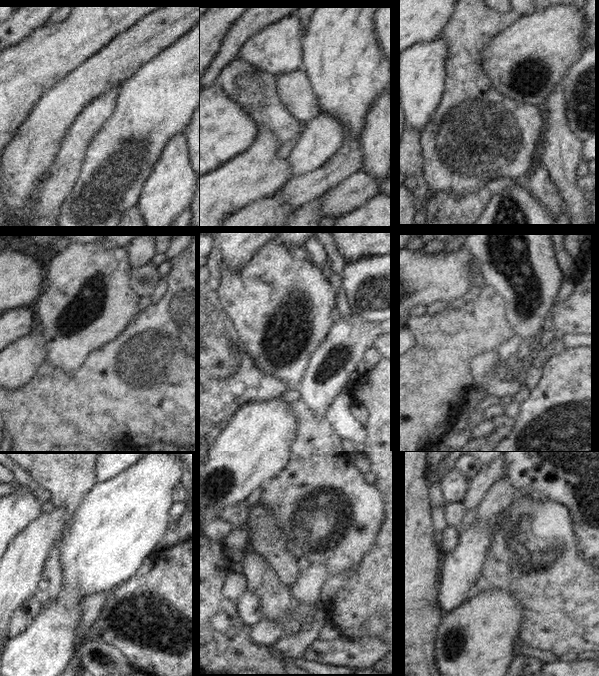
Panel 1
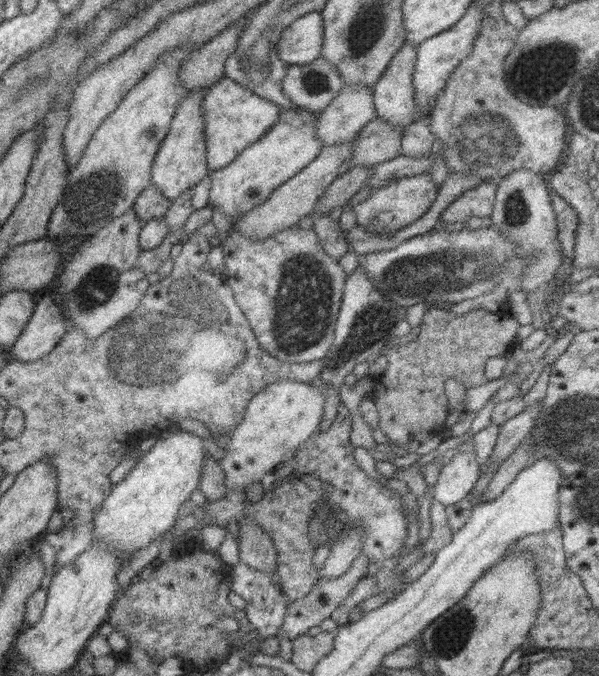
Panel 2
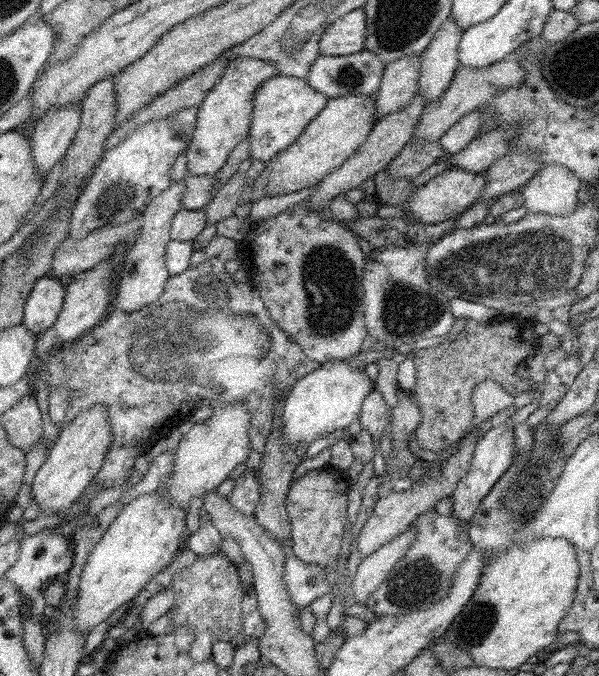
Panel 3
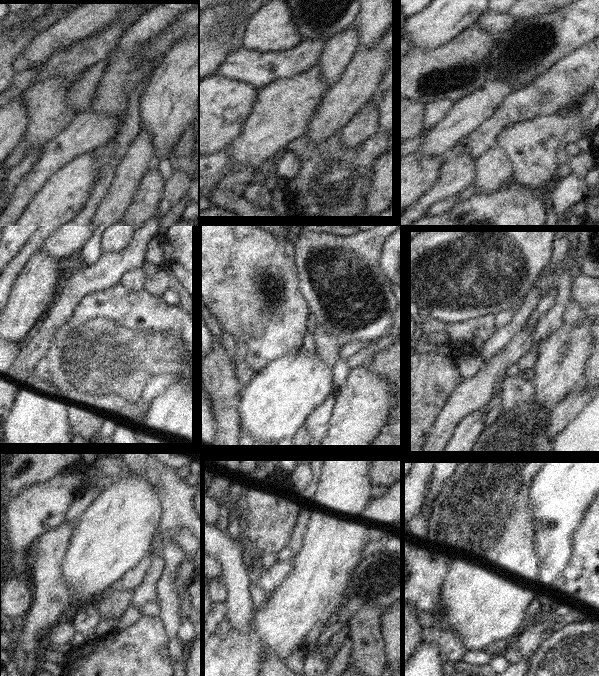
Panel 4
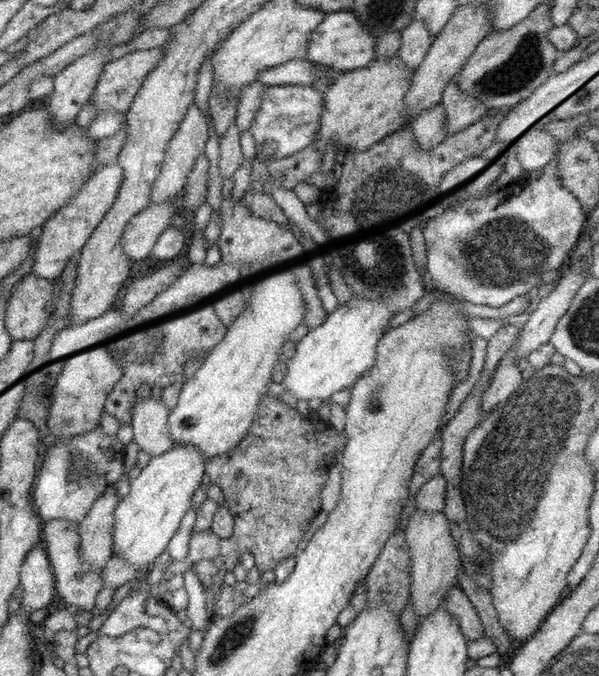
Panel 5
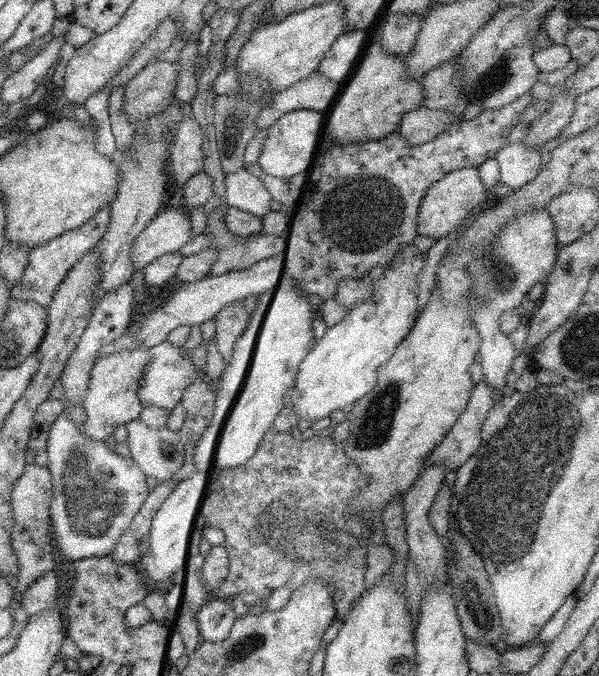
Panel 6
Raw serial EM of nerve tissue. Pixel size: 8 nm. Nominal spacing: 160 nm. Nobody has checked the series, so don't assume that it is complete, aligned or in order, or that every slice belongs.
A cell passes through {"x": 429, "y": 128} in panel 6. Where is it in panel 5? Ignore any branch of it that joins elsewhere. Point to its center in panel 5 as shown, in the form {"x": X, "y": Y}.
{"x": 428, "y": 128}

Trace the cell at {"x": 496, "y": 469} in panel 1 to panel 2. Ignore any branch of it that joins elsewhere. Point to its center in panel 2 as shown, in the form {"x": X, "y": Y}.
{"x": 517, "y": 429}

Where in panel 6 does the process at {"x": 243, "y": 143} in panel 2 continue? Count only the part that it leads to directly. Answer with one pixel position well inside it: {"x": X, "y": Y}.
{"x": 295, "y": 142}

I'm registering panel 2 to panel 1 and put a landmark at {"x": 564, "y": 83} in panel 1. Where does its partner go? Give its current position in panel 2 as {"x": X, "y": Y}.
{"x": 569, "y": 85}

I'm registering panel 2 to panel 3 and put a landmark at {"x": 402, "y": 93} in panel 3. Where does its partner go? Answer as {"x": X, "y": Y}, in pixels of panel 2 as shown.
{"x": 370, "y": 94}

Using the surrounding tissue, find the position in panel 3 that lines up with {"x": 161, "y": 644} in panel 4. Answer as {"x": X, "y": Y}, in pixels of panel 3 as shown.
{"x": 202, "y": 640}

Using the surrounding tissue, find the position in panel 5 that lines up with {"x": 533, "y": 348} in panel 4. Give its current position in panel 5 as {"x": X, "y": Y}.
{"x": 553, "y": 334}

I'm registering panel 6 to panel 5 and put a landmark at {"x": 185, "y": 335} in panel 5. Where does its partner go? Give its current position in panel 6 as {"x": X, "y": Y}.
{"x": 195, "y": 382}

